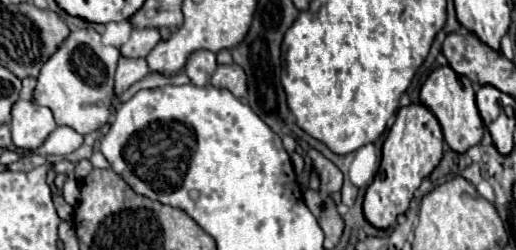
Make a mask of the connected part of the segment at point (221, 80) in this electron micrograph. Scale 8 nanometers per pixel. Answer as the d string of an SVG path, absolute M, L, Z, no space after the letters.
M237 63L219 65L211 75L211 85L219 89L229 89L235 97L247 95L247 77L243 67L239 67Z

